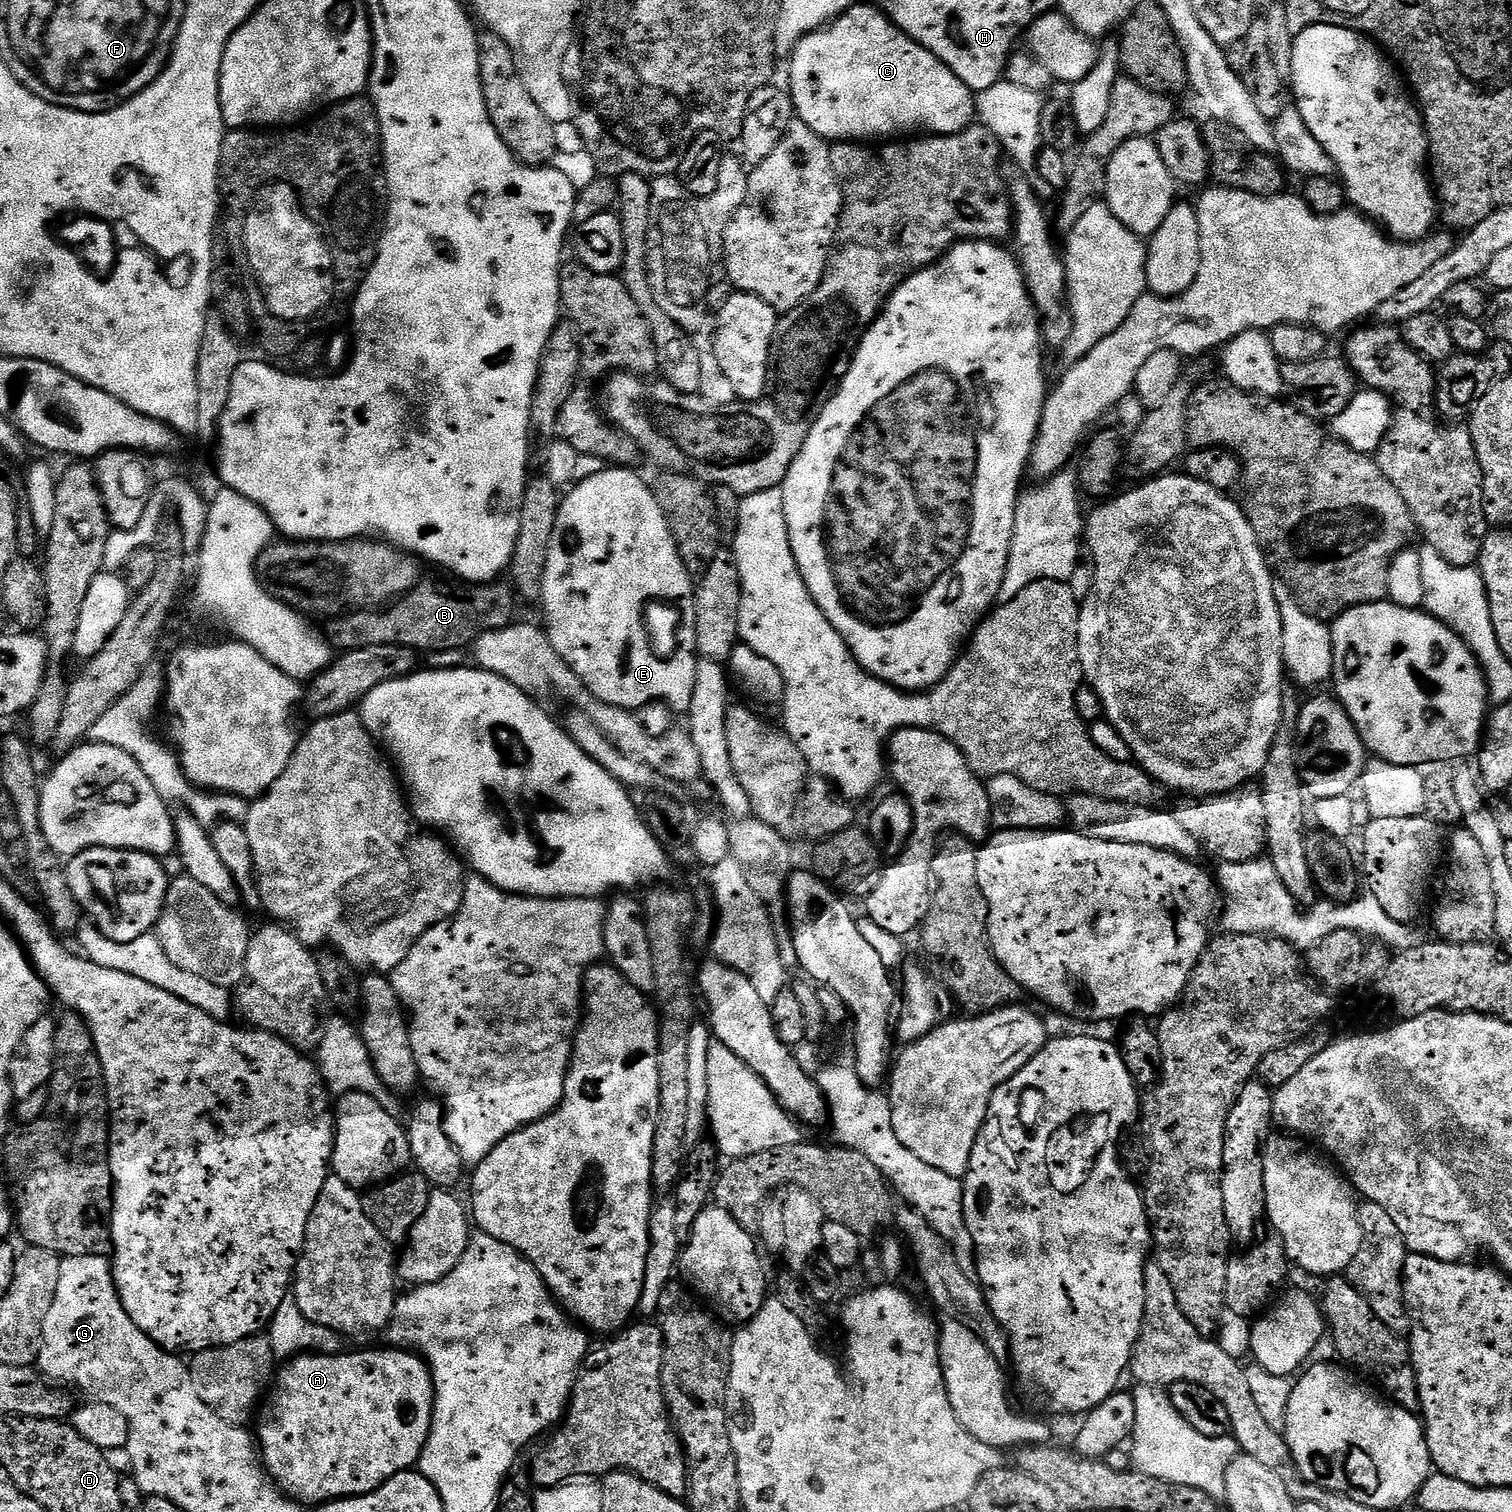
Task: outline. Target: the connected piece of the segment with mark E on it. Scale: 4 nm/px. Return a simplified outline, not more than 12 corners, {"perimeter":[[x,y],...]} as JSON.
{"perimeter":[[631,467],[567,489],[540,600],[604,704],[694,698],[696,594]]}

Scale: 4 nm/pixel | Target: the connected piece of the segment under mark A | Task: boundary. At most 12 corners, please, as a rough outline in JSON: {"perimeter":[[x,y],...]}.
{"perimeter":[[293,1356],[258,1432],[305,1506],[415,1469],[423,1356]]}

